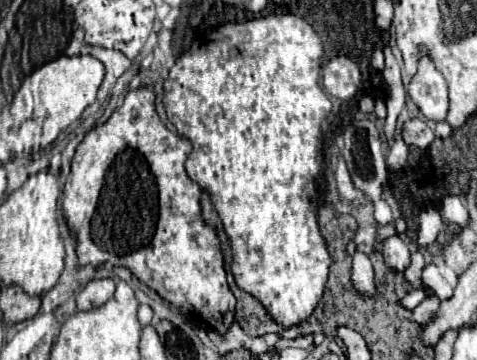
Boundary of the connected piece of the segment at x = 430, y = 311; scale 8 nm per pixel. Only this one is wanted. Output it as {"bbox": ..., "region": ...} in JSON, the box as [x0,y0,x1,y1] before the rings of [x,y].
{"bbox":[413,296,439,324],"region":[[[429,296],[413,310],[413,320],[419,324],[429,324],[437,316],[437,310],[439,310],[439,300],[435,296]]]}

